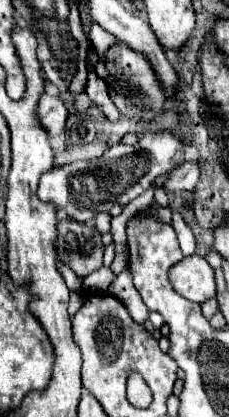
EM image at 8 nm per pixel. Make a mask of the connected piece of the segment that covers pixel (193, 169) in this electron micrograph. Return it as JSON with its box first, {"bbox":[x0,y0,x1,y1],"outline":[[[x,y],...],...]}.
{"bbox":[163,160,200,190],"outline":[[[189,160],[181,164],[177,170],[173,170],[163,184],[165,190],[195,190],[200,178],[200,165],[195,160]]]}

